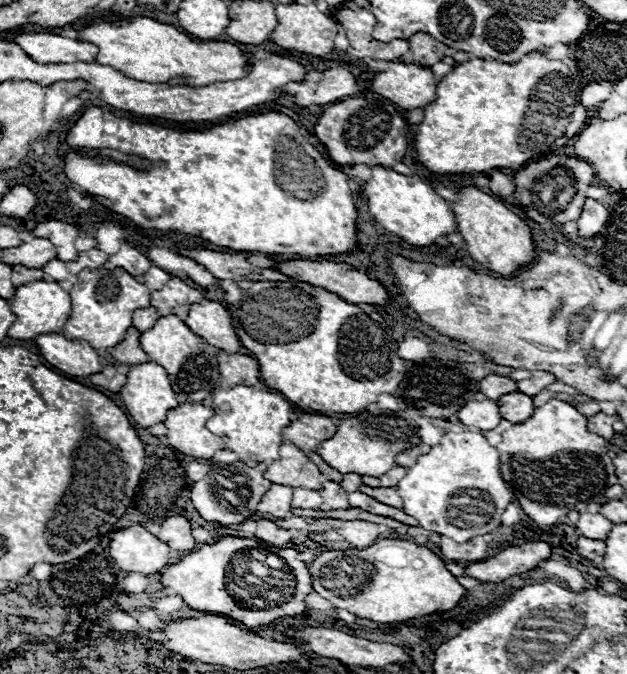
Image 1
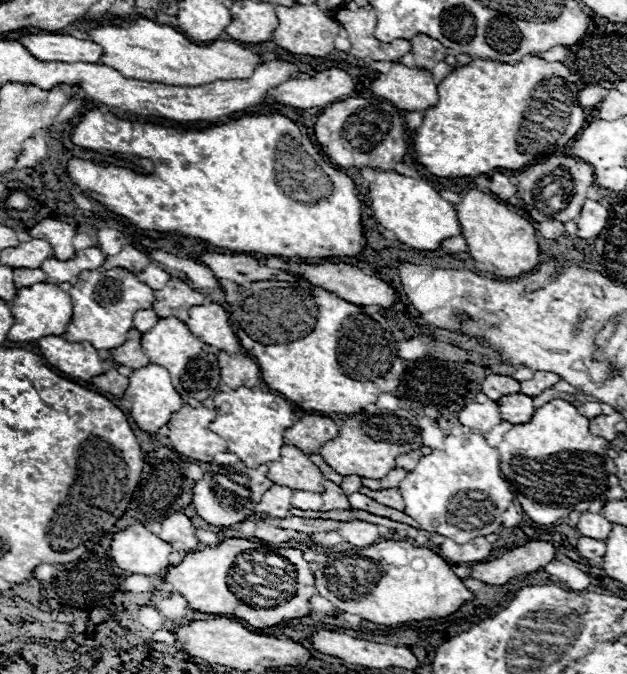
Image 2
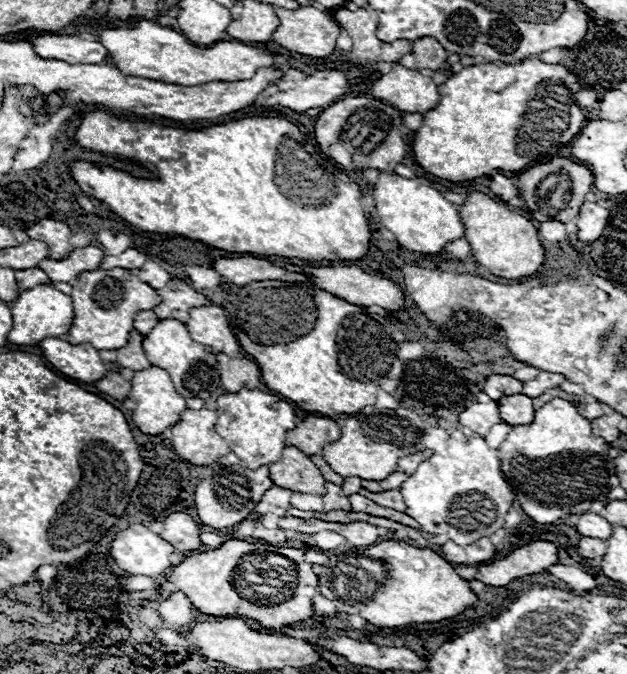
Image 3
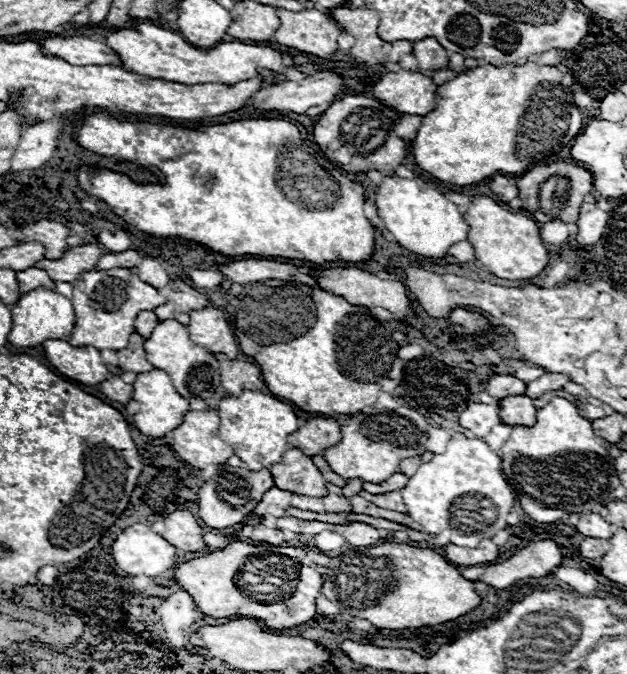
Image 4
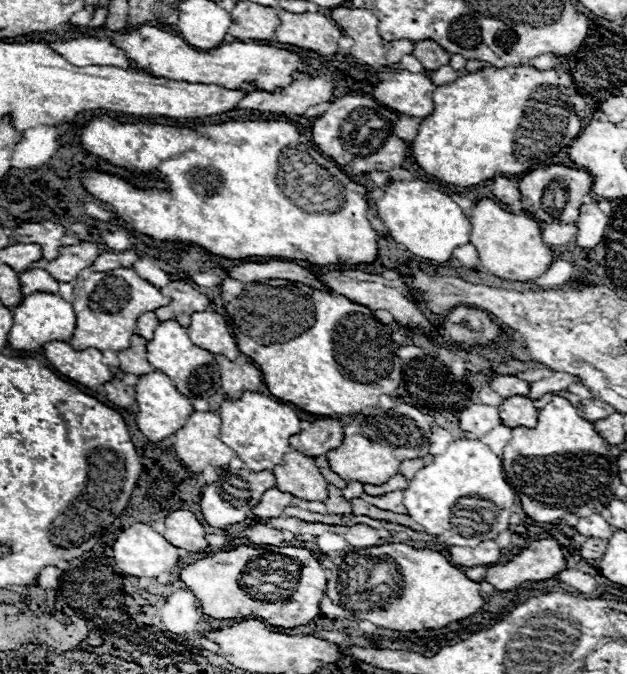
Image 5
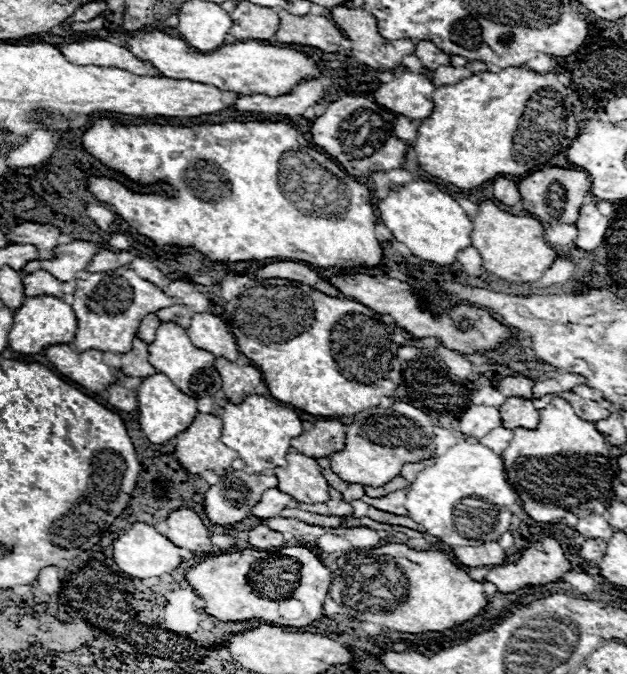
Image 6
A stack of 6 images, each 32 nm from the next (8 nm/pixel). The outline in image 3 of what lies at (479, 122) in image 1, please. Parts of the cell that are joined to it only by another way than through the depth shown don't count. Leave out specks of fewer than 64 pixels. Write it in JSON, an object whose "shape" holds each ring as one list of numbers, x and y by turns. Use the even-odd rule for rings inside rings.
{"shape":[[526,58,524,62,520,64,492,64,492,62,480,62,480,64,472,64,472,66,464,66,460,72,454,72,444,84,438,86,438,94,440,94,440,100,438,100,438,106,432,108,430,112,424,114,424,122,422,126,416,130,414,134,414,140,412,140,412,150,414,150,414,156,416,156,416,162,430,174,442,178,442,180,450,180,450,182,466,182,466,180,474,180,474,178,480,178,480,176,490,176,492,172,498,172,498,170,506,170,506,172,520,172,520,170,526,170,528,166,534,166,534,164,540,164,544,160,548,160,550,156,554,156,562,146,568,146,568,142,580,132,580,128,584,128,584,114,580,110,580,106,576,104,574,100,574,92,566,86,566,84,578,84,578,82,570,82,572,80,572,72,562,66,562,64,546,64,542,60,532,60,532,58]]}

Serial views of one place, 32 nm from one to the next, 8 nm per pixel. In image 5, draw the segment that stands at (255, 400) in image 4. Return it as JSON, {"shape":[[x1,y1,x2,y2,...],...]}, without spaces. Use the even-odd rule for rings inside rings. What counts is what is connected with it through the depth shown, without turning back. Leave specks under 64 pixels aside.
{"shape":[[244,392,240,400,224,400,220,404,220,440,228,444,248,470,272,470,276,464,284,464,284,454,290,450,288,438,300,432,300,418,296,412,274,396,260,392]]}

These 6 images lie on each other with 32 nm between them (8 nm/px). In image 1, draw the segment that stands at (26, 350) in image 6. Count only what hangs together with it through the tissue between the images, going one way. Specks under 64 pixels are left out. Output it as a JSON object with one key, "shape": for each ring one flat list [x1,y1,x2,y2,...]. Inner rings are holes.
{"shape":[[34,280,34,282,26,282,26,284,18,286,16,294,8,300,8,304,10,304,12,312,16,314,16,322,10,326,8,336,16,338,16,340,32,340,44,332,60,334,62,326,68,320,68,314,72,310,68,292,64,292,58,282,50,282,50,280]]}

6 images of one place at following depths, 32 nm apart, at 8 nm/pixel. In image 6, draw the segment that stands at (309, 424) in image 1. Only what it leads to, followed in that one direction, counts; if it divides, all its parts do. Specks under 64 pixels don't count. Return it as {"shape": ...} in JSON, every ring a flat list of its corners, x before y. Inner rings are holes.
{"shape":[[318,420,310,432,302,432,292,440,292,448,310,458,330,456,344,448,346,426,340,420]]}

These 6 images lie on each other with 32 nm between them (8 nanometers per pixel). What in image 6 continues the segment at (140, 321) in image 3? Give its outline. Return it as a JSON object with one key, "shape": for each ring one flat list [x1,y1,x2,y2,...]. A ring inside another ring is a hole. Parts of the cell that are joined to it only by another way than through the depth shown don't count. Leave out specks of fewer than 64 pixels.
{"shape":[[156,314,152,316,144,316,144,320,140,322,140,328,138,328,138,336,144,340,144,342,152,342,154,340,154,334,156,334,156,328,160,326,162,322,156,318]]}

